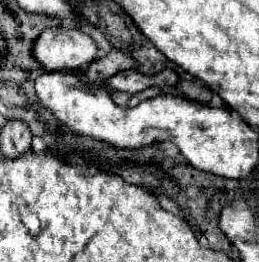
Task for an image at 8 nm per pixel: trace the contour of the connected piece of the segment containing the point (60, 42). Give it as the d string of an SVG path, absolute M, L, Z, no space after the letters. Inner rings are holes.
M47 28L33 42L33 58L47 70L75 70L87 66L97 56L93 38L77 28Z

